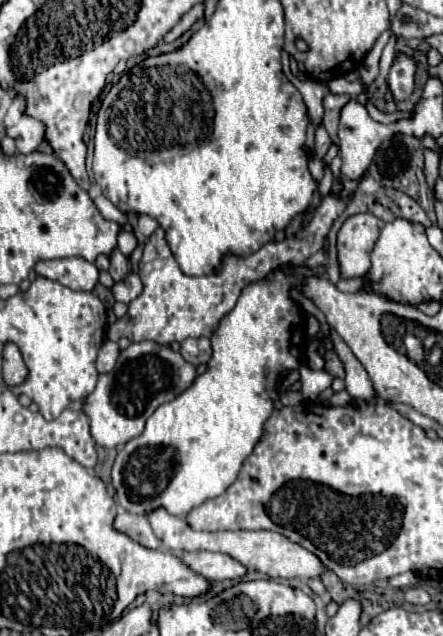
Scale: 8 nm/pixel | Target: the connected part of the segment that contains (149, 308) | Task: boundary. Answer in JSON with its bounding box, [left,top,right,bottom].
[107,180,347,344]

